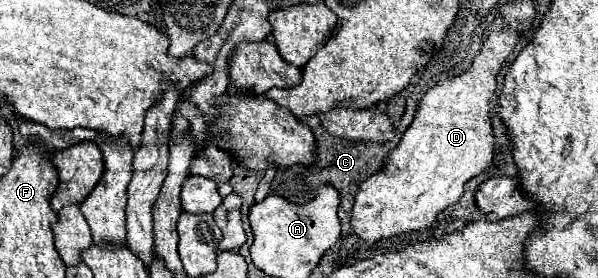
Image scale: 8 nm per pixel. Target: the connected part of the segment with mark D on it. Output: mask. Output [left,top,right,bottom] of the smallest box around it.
[351,18,519,242]

